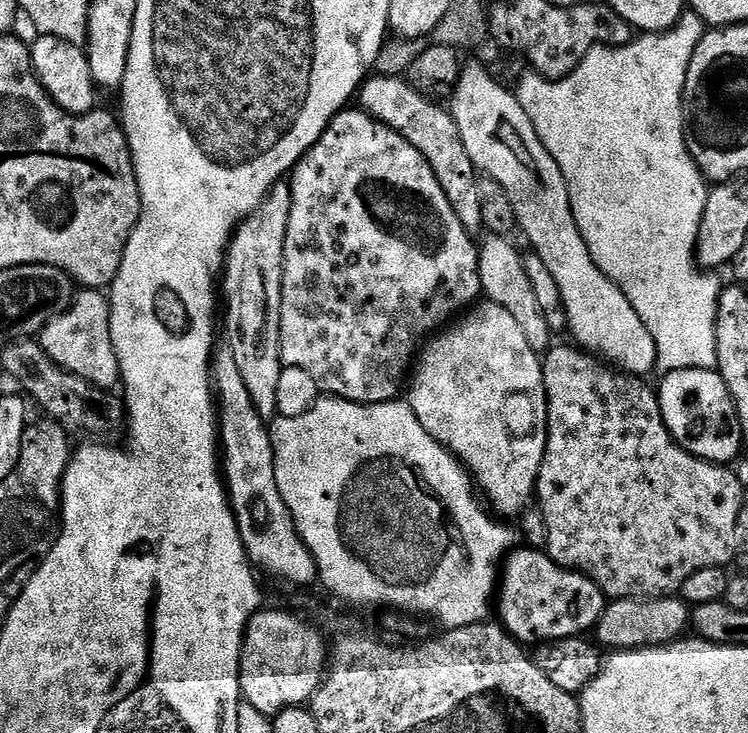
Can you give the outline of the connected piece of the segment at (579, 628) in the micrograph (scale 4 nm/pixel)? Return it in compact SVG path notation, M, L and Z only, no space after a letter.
M519 548L509 551L498 576L498 620L508 635L525 646L536 646L543 641L591 633L606 607L604 591L588 576L559 568L547 551Z

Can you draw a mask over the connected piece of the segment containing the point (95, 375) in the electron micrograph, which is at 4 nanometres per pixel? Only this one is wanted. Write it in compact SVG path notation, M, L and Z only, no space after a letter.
M77 291L72 305L62 315L50 320L38 333L40 345L44 347L49 358L67 372L78 374L78 378L96 385L101 390L112 390L115 384L117 387L121 383L121 379L120 363L110 330L111 317L110 300L103 291Z

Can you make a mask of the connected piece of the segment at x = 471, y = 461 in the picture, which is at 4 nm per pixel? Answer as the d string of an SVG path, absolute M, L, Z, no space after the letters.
M480 302L468 315L457 319L423 345L406 388L406 403L414 410L418 422L422 422L426 434L433 436L468 469L491 511L497 517L509 518L526 511L528 503L531 500L533 503L536 496L536 480L540 476L548 437L544 366L526 334L522 334L522 326L518 326L518 321L502 310L502 306Z

